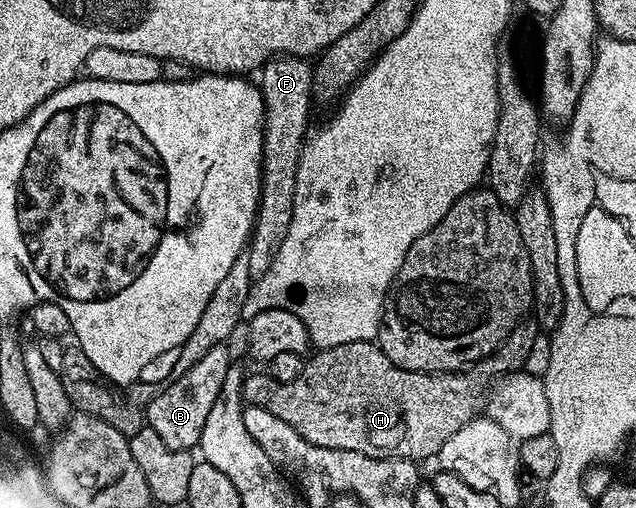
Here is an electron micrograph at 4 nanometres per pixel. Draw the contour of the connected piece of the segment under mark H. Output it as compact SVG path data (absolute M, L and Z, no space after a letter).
M522 320L491 356L474 362L464 372L447 374L424 374L399 368L387 360L376 341L339 344L326 350L318 349L317 355L314 353L306 361L298 379L290 382L275 380L268 372L250 373L243 384L242 396L248 405L267 408L271 416L279 416L279 420L291 424L303 440L319 444L319 448L339 448L372 458L409 458L421 464L424 458L436 459L439 448L447 444L448 438L459 432L463 424L478 417L487 391L498 378L510 372L524 371L524 362L538 333L536 321Z

